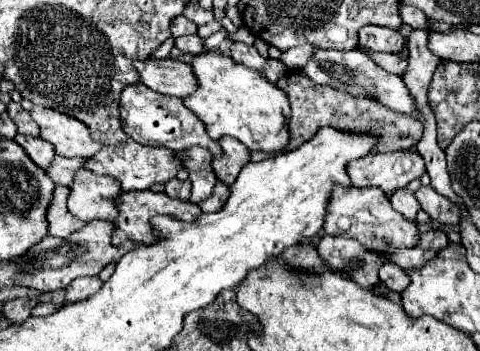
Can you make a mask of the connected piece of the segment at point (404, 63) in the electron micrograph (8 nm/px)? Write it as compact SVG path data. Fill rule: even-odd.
M363 49L363 51L369 53L371 59L375 63L379 63L389 73L403 75L407 71L407 67L409 67L409 61L405 57L401 57L401 55L395 55L395 53L373 53L373 51L367 51L367 49Z

